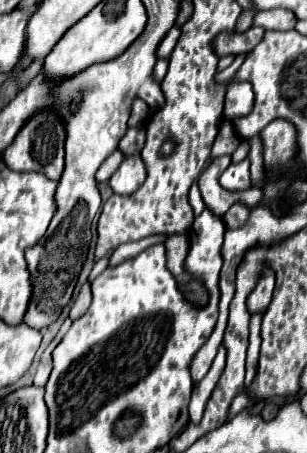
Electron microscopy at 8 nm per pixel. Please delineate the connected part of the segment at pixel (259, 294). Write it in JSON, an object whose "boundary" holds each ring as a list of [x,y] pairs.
{"boundary":[[[264,268],[258,286],[252,290],[252,294],[248,298],[250,314],[264,314],[272,300],[272,292],[274,292],[274,274],[270,268]]]}

